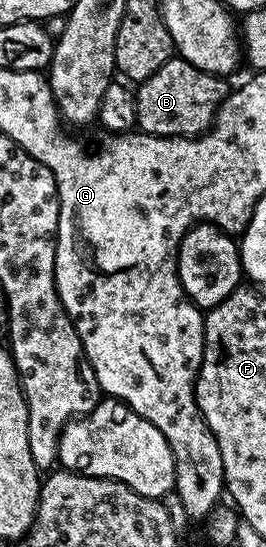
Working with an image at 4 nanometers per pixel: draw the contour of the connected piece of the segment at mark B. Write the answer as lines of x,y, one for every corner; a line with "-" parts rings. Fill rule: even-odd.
180,55
170,57
155,75
136,86
136,128
156,137
199,137
217,118
217,108
226,96
226,82
208,73

